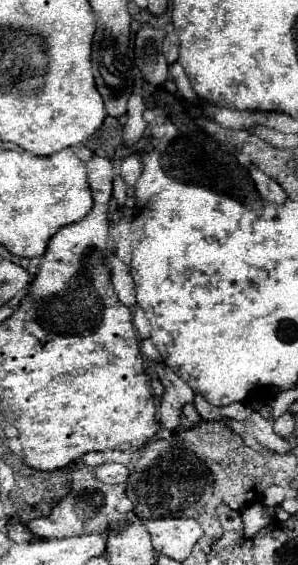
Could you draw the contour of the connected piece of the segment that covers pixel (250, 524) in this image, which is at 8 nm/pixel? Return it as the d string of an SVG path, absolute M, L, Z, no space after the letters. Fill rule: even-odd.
M257 503L249 509L243 511L243 531L245 531L245 537L253 537L269 519L269 509L263 505L263 503Z

